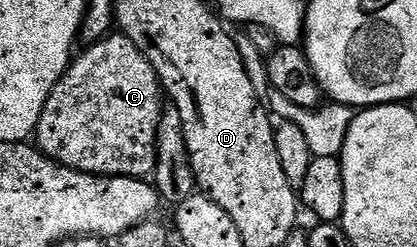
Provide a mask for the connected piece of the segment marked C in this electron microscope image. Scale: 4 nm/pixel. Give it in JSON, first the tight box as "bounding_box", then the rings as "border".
{"bounding_box":[34,35,166,178],"border":[[[123,35],[103,37],[102,40],[87,46],[83,51],[85,53],[82,54],[81,57],[79,54],[79,56],[69,64],[68,69],[64,73],[64,78],[56,84],[54,91],[50,95],[50,99],[46,99],[46,107],[42,107],[40,122],[34,134],[35,144],[38,146],[40,152],[52,161],[57,161],[60,165],[77,169],[83,173],[93,173],[95,177],[151,178],[156,171],[156,136],[158,135],[158,123],[160,122],[160,116],[164,113],[166,104],[166,94],[164,90],[160,88],[160,80],[154,71],[154,67],[146,59],[146,55],[142,51],[138,51],[135,43],[133,43],[129,37]]]}

